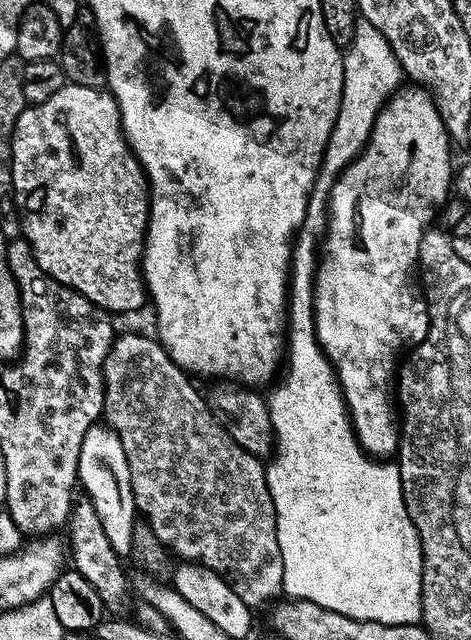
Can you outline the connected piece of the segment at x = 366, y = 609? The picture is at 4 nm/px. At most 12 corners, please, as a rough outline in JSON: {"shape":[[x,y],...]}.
{"shape":[[359,19],[290,258],[265,465],[282,590],[422,618],[398,465],[358,443],[314,332],[330,191],[404,80]]}

